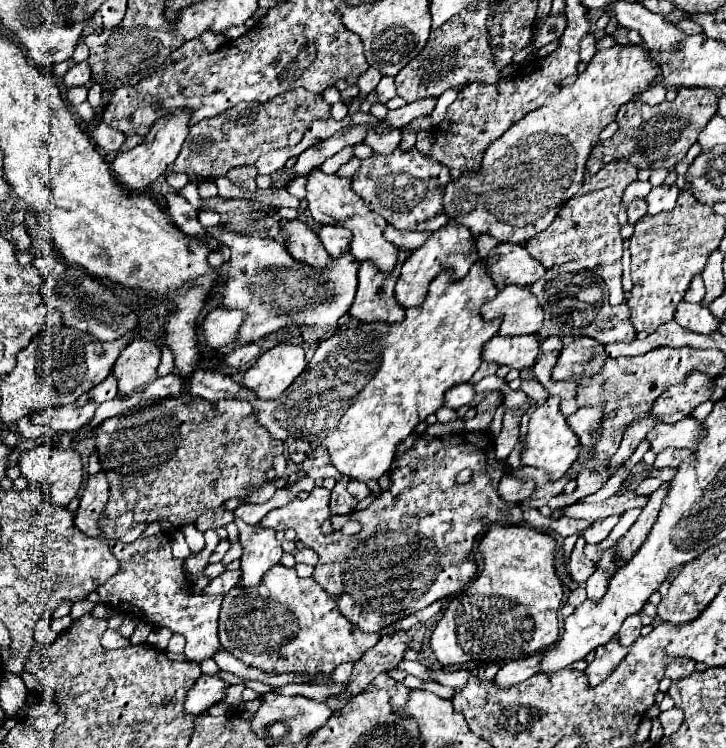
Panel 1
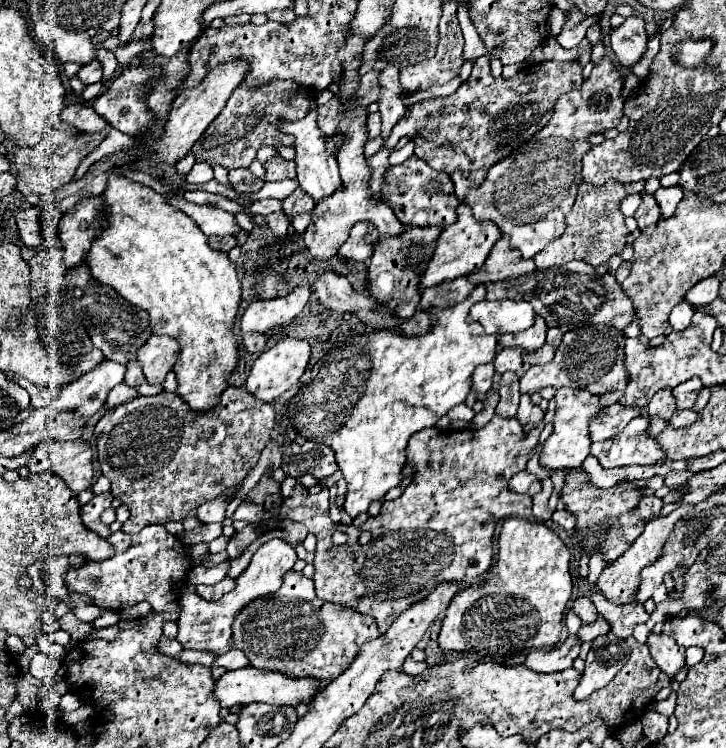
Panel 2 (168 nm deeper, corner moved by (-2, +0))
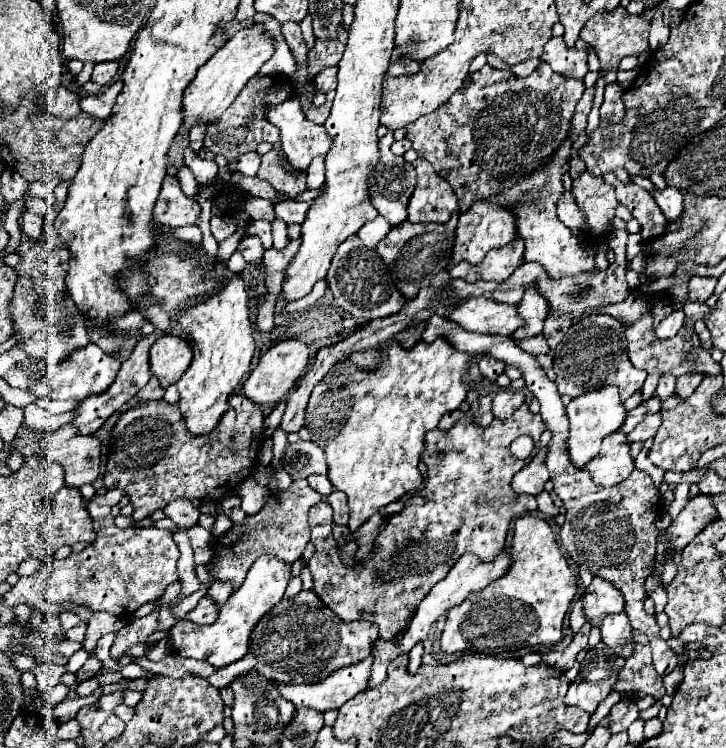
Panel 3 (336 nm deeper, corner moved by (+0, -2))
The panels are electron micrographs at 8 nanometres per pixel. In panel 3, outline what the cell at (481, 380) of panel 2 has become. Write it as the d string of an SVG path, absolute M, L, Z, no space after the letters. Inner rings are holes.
M485 356L485 358L479 362L479 370L481 370L481 374L483 374L485 380L495 382L497 376L505 370L505 364L501 364L501 360L489 360L489 356Z

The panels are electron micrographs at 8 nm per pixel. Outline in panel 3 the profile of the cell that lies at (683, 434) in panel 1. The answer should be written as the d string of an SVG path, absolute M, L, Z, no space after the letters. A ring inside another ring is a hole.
M617 430L605 436L599 456L585 464L585 468L589 468L593 482L599 486L615 486L623 482L635 470L627 434Z

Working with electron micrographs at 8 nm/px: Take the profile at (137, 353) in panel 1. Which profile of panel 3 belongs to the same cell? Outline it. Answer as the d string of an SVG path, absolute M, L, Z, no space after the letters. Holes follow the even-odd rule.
M159 336L149 352L151 374L159 380L161 388L175 384L181 374L189 368L193 358L191 346L187 340L177 336Z

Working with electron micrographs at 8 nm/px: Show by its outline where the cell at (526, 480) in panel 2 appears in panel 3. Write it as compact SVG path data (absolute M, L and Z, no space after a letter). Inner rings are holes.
M539 448L537 456L521 472L515 474L511 488L517 494L533 494L533 496L537 496L543 490L545 482L549 480L549 472L545 468L545 456L547 456L547 448Z

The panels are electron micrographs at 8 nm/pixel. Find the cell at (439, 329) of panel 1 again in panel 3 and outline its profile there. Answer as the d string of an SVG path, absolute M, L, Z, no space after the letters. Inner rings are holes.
M437 338L433 344L419 342L413 348L405 350L397 342L385 342L381 350L383 360L379 368L371 372L355 370L347 366L339 374L327 374L319 386L313 390L309 404L305 408L305 428L311 434L311 440L325 450L327 466L329 466L329 480L335 490L341 490L349 498L349 530L355 532L369 516L373 516L381 506L397 500L399 496L417 490L421 486L419 474L419 458L423 448L425 432L437 428L439 420L445 412L457 410L459 404L467 396L467 370L477 364L483 356L467 354L445 338Z

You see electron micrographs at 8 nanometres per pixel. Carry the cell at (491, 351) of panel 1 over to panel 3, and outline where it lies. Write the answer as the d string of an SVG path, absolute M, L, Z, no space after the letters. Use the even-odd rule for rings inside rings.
M533 286L527 288L523 300L517 306L517 312L525 320L525 326L513 332L511 336L513 340L523 340L523 338L537 336L543 332L543 322L547 318L547 302Z

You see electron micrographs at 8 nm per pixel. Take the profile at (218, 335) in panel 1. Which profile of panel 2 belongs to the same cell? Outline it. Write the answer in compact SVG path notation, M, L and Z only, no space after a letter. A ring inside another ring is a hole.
M295 286L289 290L287 296L271 298L271 300L257 300L247 306L243 318L241 318L241 330L243 332L269 332L271 328L277 328L281 324L291 322L307 304L311 298L311 286Z

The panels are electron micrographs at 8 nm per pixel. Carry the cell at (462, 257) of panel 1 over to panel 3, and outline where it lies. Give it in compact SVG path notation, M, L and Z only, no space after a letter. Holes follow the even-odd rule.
M477 200L467 212L459 214L459 224L455 228L455 244L453 244L453 252L451 252L447 270L451 266L459 264L461 260L465 260L469 264L479 264L489 250L509 244L517 236L515 232L517 232L515 218L511 212L503 210L503 206L489 206L485 200Z

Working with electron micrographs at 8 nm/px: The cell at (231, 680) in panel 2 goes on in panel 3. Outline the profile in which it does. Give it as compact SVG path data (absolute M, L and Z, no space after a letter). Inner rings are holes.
M371 656L349 666L339 672L329 674L325 680L317 684L275 684L273 686L285 696L285 700L293 702L295 708L313 708L319 712L339 710L355 694L363 692L369 680Z

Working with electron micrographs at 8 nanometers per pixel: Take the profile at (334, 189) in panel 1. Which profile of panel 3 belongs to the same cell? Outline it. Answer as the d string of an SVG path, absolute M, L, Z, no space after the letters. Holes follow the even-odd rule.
M287 98L283 104L269 108L267 118L281 130L281 144L287 160L295 170L305 172L315 156L327 156L331 140L323 126L309 122L299 106L299 98Z

